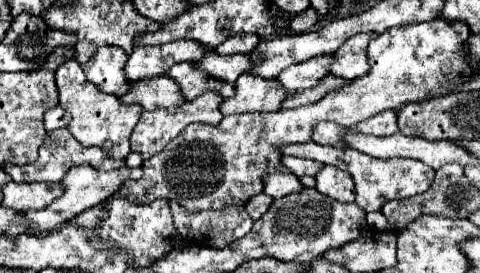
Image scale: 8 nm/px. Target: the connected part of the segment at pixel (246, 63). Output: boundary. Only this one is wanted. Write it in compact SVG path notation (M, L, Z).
M204 47L204 49L206 49L206 55L202 61L198 61L198 69L206 71L210 77L216 77L230 85L234 85L242 73L250 71L258 63L252 59L250 53L224 57L224 55L218 55L214 49L208 49L208 47Z

